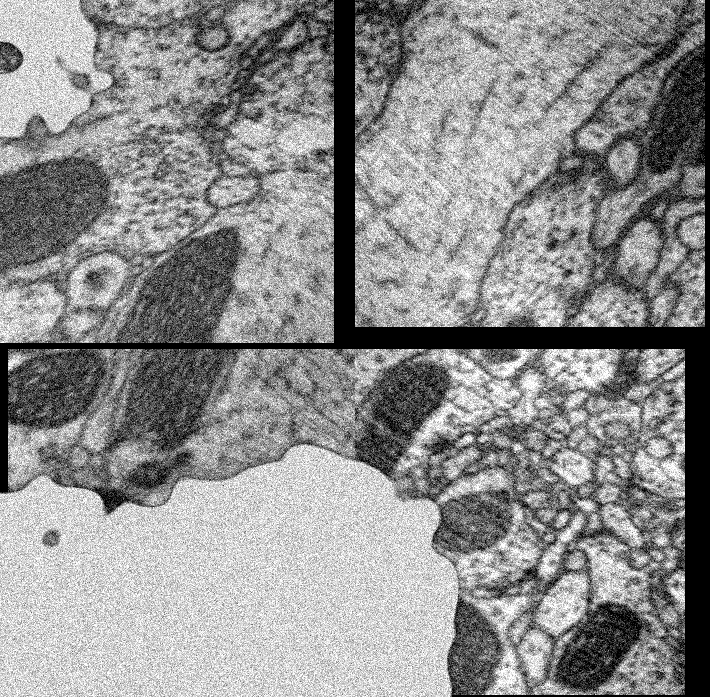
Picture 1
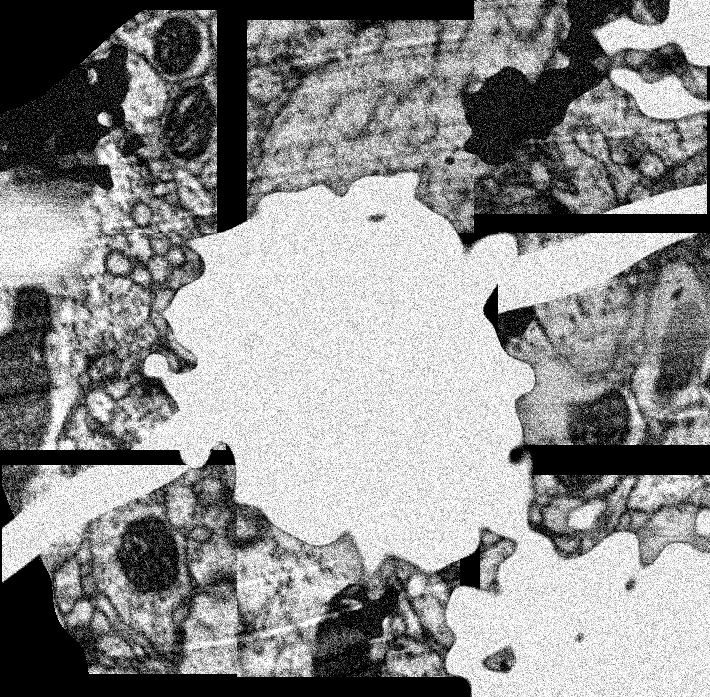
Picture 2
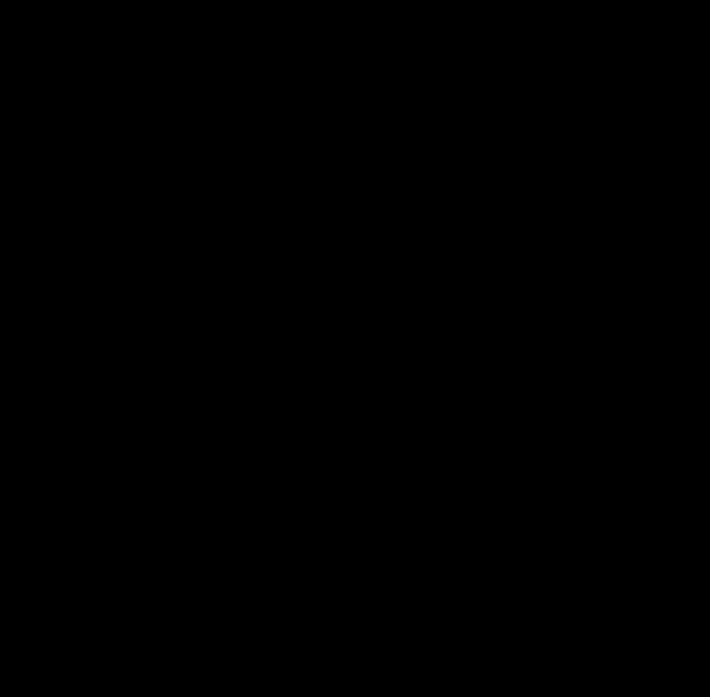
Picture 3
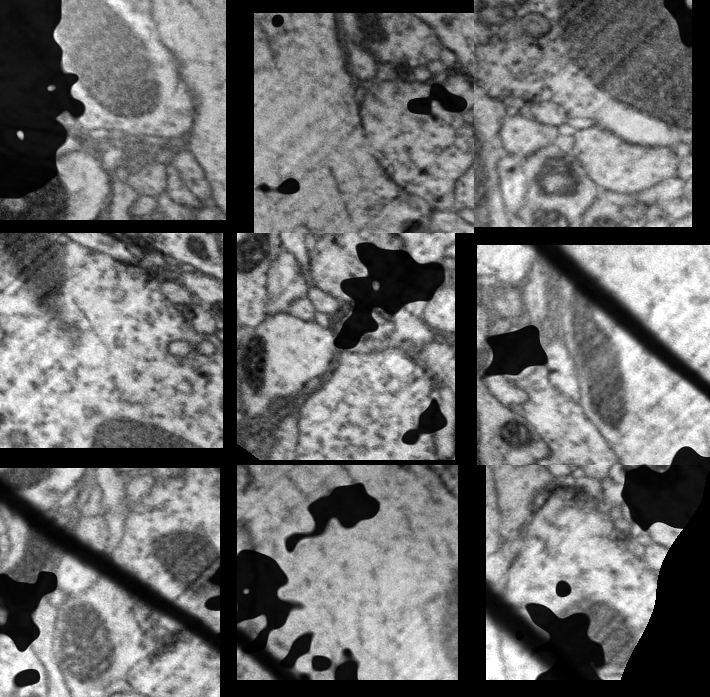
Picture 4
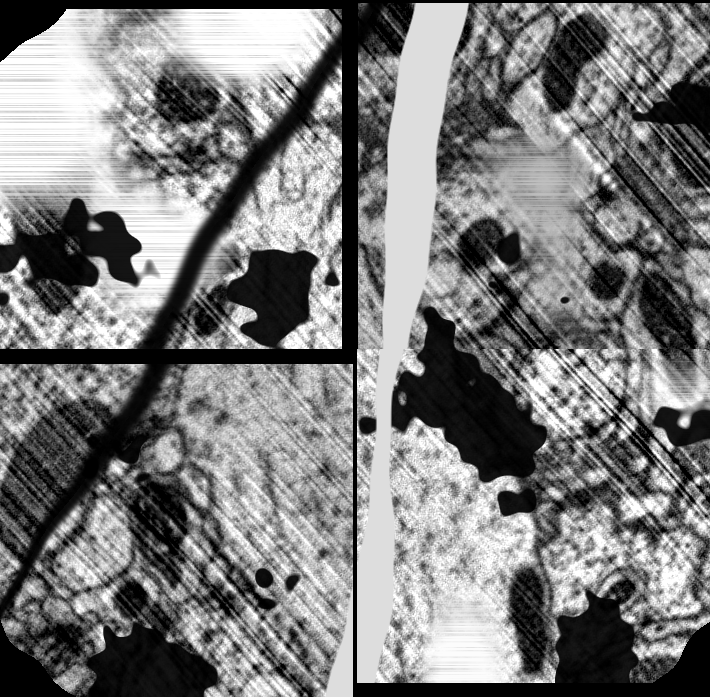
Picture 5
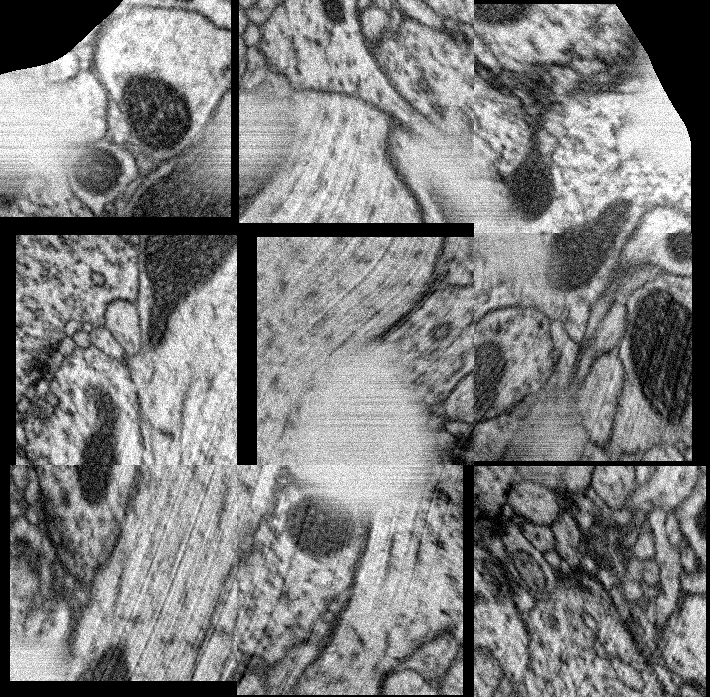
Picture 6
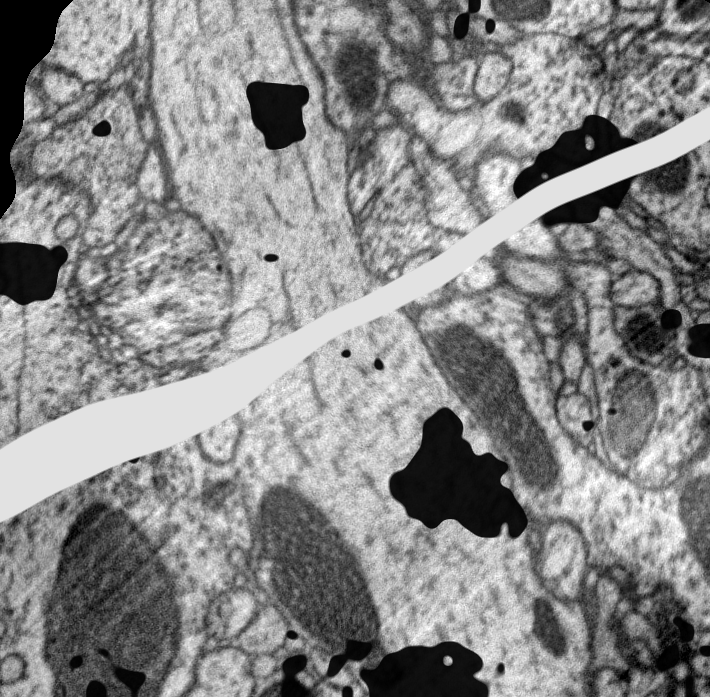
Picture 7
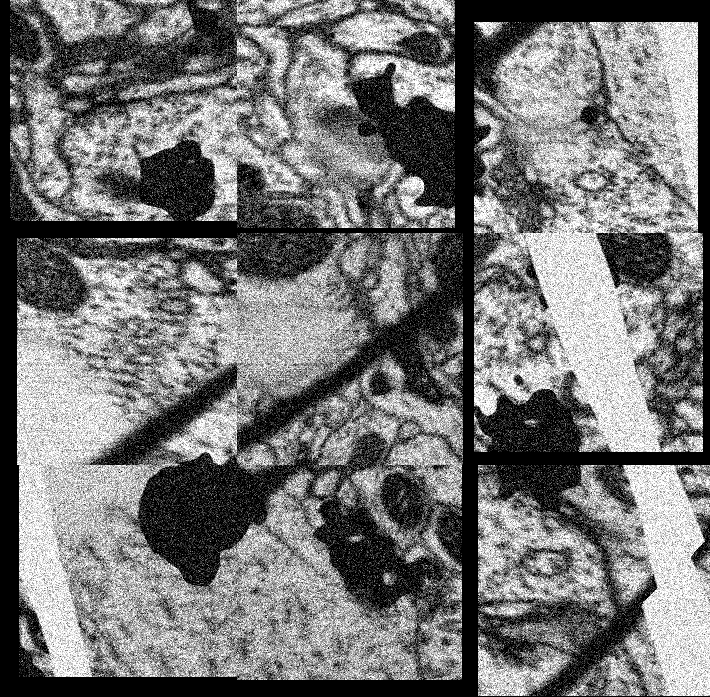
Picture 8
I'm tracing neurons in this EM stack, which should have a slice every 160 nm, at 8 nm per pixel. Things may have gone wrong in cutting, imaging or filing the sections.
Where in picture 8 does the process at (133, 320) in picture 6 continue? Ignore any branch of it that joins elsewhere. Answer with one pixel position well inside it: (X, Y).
(706, 469)

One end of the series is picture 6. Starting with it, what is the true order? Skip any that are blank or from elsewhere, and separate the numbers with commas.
6, 1, 7, 4, 5, 2, 8

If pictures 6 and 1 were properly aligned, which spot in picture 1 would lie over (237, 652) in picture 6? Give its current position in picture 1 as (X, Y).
(580, 155)

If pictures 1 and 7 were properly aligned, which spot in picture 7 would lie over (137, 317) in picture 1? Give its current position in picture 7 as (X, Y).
(295, 599)

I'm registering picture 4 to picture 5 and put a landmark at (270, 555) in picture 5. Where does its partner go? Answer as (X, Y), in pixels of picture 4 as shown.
(511, 472)

